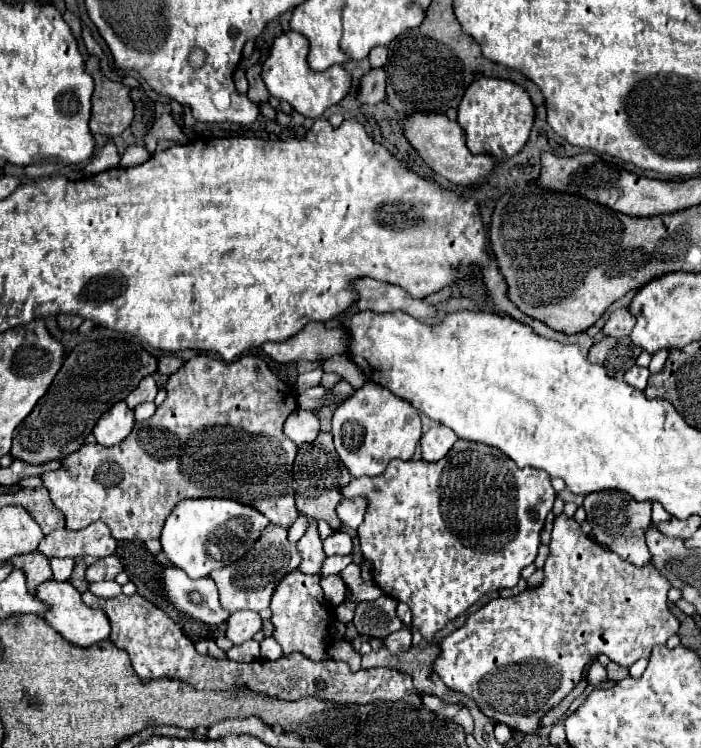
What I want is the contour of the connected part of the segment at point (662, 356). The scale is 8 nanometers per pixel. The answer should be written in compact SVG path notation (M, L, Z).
M661 350L661 352L653 354L653 360L651 360L651 364L649 364L649 372L651 372L651 374L657 374L657 372L663 370L665 360L667 360L667 354L669 354L667 350Z

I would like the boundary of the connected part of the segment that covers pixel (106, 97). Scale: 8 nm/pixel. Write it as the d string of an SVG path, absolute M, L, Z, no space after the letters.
M89 56L85 70L95 82L89 128L93 134L117 138L133 120L133 102L129 98L129 88L105 78L99 72L99 60L93 60L93 56Z

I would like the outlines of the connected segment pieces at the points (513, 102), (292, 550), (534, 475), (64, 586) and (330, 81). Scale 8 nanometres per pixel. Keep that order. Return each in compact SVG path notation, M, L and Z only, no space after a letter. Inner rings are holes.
M479 78L463 94L457 122L467 136L467 148L475 154L493 154L497 160L515 156L527 142L535 118L529 94L511 80Z
M271 524L271 530L267 530L267 534L263 534L263 538L259 538L255 548L251 548L251 552L243 560L235 562L231 566L225 566L223 570L213 570L209 576L215 580L215 584L219 588L219 602L229 614L235 614L239 610L261 612L261 610L269 608L269 600L275 590L275 582L279 582L279 578L283 578L283 574L295 570L297 566L299 566L297 546L287 542L285 528Z
M457 440L455 446L449 450L449 454L437 462L425 462L425 460L391 460L387 470L381 474L381 476L375 476L375 478L369 478L369 476L363 476L363 478L351 478L351 482L341 490L341 496L345 500L355 500L355 498L367 498L367 512L365 512L365 520L363 524L359 526L357 534L359 534L359 542L361 542L361 552L363 552L363 558L371 562L371 576L375 580L375 584L391 598L399 600L399 602L405 602L409 608L411 608L411 614L413 614L413 628L417 628L421 632L421 636L435 644L435 636L437 632L441 632L451 620L455 620L457 616L465 614L475 602L481 600L481 596L485 594L491 594L491 592L497 592L497 590L503 590L503 588L513 588L517 586L519 578L521 578L521 570L529 564L535 562L535 556L537 556L537 550L539 550L539 536L541 536L541 530L543 530L543 522L547 518L547 514L551 512L553 508L553 500L555 500L555 490L551 486L551 478L547 472L543 470L531 470L531 468L517 468L515 462L511 462L511 458L503 456L501 452L497 452L495 448L491 446L483 446L479 442L467 442L467 440ZM487 512L493 512L489 514L489 522L485 520L483 522L483 514Z
M47 580L43 586L37 588L35 596L47 606L43 620L53 626L67 642L73 642L75 646L91 646L101 640L109 638L109 622L107 616L99 610L91 610L83 606L81 594L69 584L69 582L57 582L57 580Z
M283 32L275 38L267 60L263 62L261 78L273 98L289 102L299 114L307 118L319 118L329 106L335 106L349 90L351 78L343 66L331 66L323 72L309 70L307 58L307 40L297 32Z

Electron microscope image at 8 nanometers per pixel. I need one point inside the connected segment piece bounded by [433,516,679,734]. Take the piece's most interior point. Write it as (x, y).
(516, 658)

